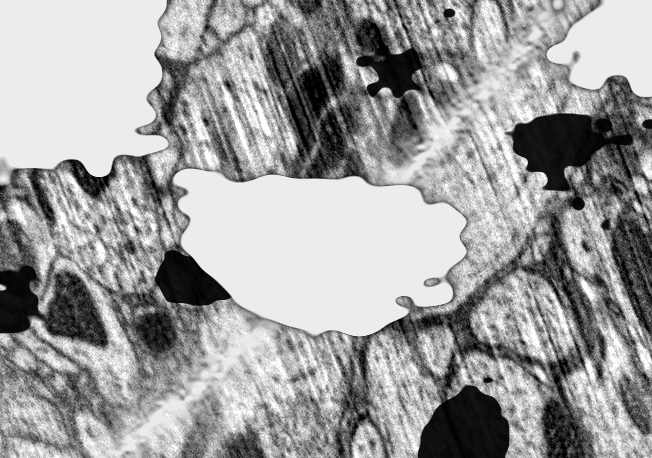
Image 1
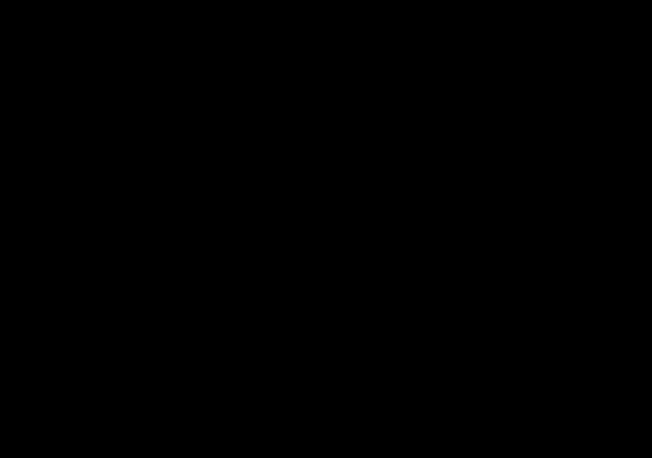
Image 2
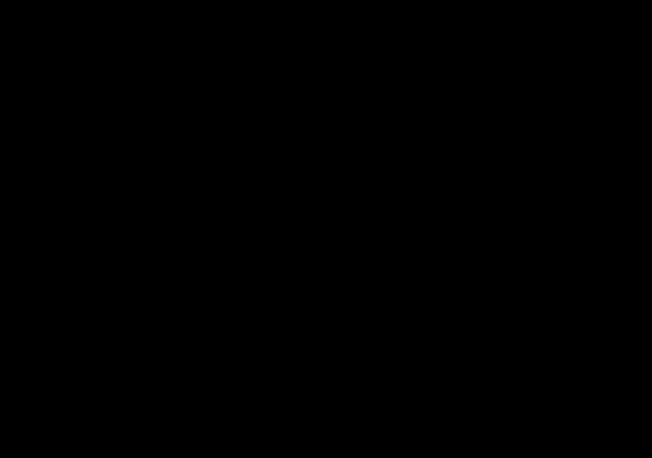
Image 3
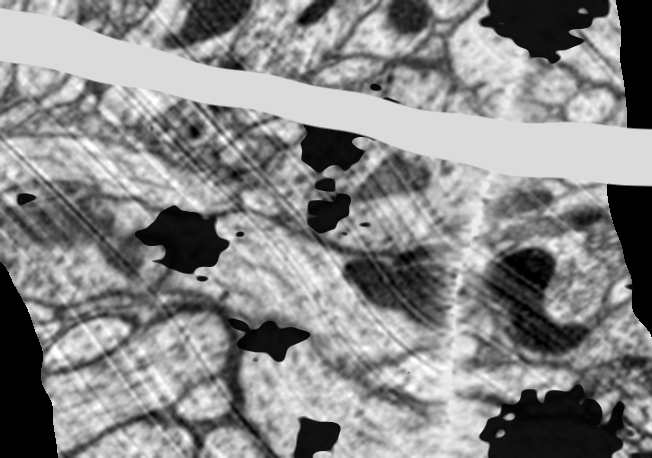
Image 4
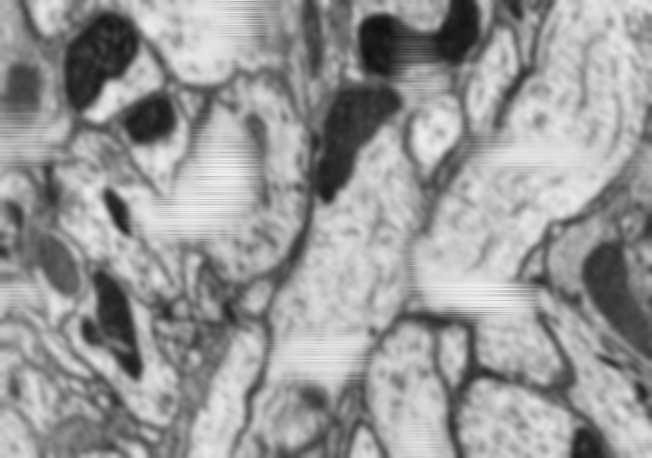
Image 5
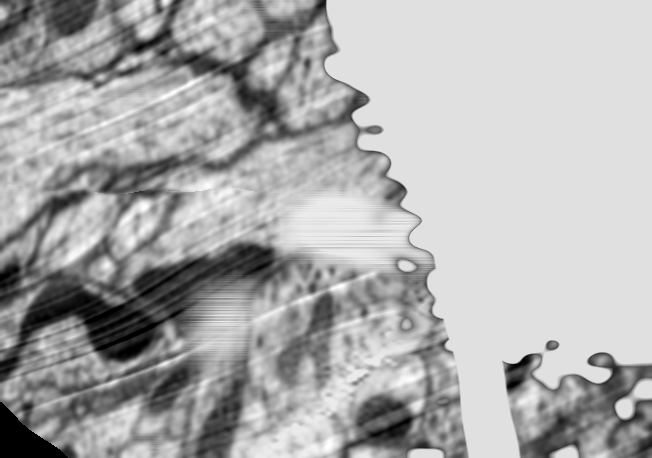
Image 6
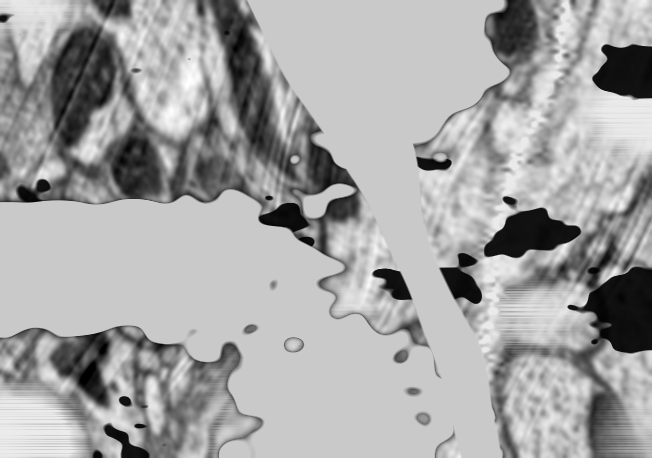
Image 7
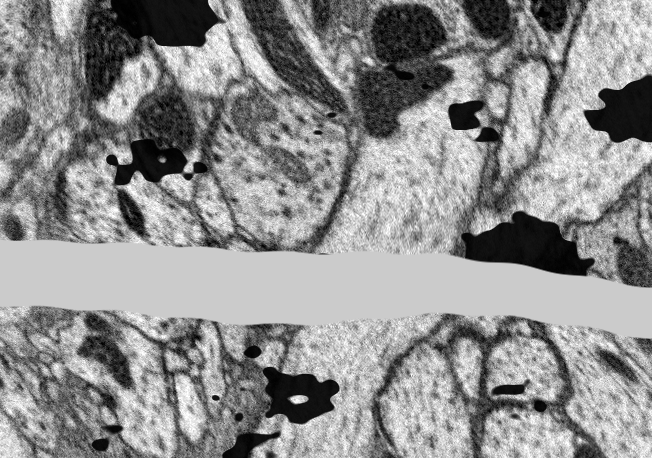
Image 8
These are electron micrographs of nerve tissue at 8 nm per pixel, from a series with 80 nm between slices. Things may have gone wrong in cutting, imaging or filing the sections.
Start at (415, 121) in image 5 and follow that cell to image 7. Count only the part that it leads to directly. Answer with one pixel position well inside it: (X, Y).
(509, 120)

